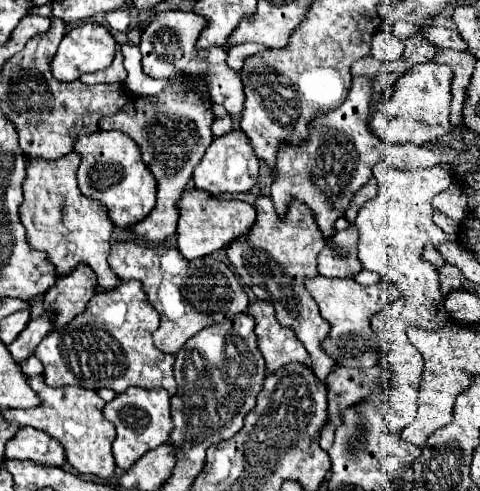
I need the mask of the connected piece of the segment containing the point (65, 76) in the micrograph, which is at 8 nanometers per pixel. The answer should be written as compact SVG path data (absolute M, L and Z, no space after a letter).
M84 23L68 31L60 41L56 57L52 61L52 73L60 81L76 81L84 73L92 73L108 67L114 61L114 55L116 55L116 43L110 31L98 23Z

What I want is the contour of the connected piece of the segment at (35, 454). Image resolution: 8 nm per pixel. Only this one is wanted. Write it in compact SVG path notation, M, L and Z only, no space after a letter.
M22 427L12 443L6 445L6 459L28 459L56 467L62 467L66 463L64 447L58 443L58 439L32 427Z

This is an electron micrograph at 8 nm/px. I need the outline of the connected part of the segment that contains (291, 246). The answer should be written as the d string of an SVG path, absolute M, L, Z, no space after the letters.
M258 197L256 211L258 217L252 231L244 235L244 239L236 239L236 243L226 249L228 259L240 279L254 291L254 295L274 305L276 319L282 325L290 327L304 343L312 361L314 375L320 381L326 381L326 377L332 373L332 367L336 365L332 357L322 349L322 341L328 337L330 323L322 319L316 301L304 287L304 281L308 277L318 275L316 257L324 247L324 239L320 239L320 229L316 227L312 213L308 213L308 207L304 207L302 203L292 205L292 211L288 211L288 219L278 219L270 197Z

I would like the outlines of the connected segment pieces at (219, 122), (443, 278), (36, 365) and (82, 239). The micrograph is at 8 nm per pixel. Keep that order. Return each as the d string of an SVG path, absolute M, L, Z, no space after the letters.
M226 115L222 119L216 119L216 123L212 125L212 131L214 131L216 137L222 137L222 135L230 133L232 131L232 119L230 119L230 115Z
M444 265L444 267L438 269L438 273L440 273L440 283L442 283L444 295L450 295L456 289L462 289L460 283L464 283L464 275L460 271L456 271L456 267Z
M32 355L32 357L28 357L28 359L24 359L22 363L20 363L20 367L22 367L22 371L28 375L28 377L34 377L34 375L40 375L42 373L42 363Z
M70 153L68 157L60 157L58 161L28 159L28 175L22 185L24 203L20 205L20 223L26 229L30 247L48 253L48 259L52 259L60 277L74 271L78 263L88 263L98 277L100 291L110 291L118 283L118 277L112 273L106 261L110 253L114 223L108 217L108 209L104 209L100 201L92 201L80 193L76 183L78 165L78 153Z

